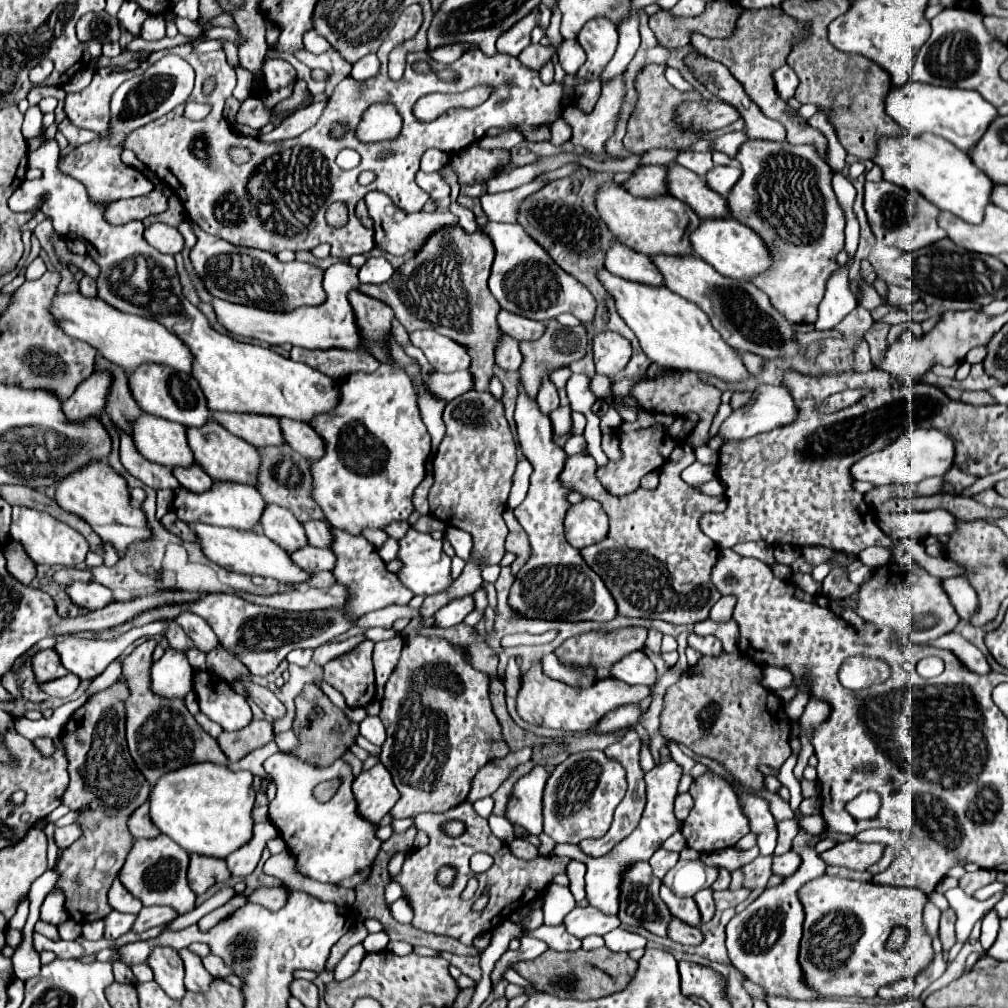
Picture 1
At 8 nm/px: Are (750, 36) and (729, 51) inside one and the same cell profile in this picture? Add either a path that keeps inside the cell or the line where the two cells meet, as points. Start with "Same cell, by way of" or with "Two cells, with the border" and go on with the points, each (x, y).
Same cell, by way of (726, 49)

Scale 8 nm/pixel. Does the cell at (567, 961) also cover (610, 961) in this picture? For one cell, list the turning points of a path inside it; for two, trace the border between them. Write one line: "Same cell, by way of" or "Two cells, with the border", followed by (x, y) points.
Same cell, by way of (600, 963)

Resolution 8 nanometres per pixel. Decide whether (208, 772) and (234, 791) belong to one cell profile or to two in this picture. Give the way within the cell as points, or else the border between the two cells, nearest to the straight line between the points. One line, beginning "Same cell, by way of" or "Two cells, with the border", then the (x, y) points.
Same cell, by way of (209, 771)

